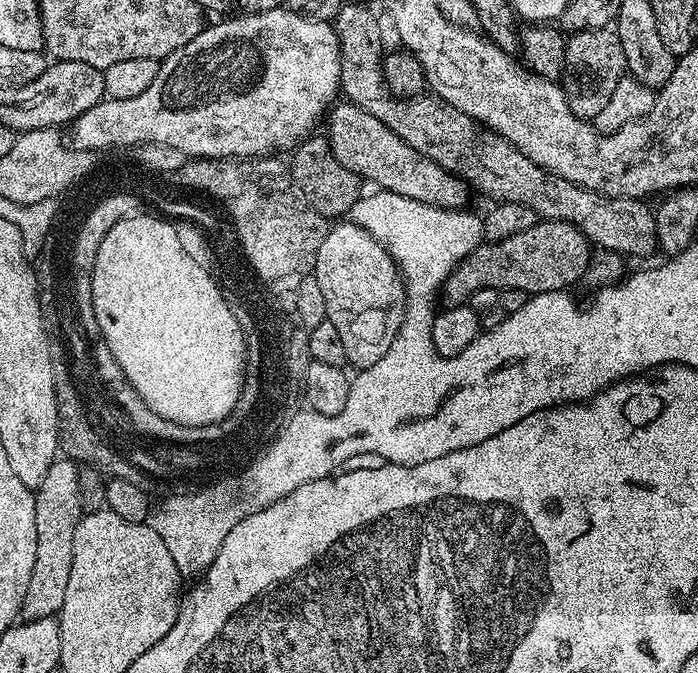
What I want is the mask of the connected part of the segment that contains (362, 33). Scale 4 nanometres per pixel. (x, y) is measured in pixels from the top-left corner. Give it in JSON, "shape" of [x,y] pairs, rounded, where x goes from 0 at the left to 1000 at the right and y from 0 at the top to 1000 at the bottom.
{"shape":[[[489,4],[479,31],[487,64],[487,128],[491,141],[519,163],[553,181],[570,205],[607,232],[628,241],[642,256],[665,263],[678,281],[695,285],[701,299],[723,303],[742,300],[759,306],[774,327],[817,330],[855,370],[881,374],[890,382],[928,380],[941,373],[940,316],[910,291],[862,291],[830,279],[822,270],[771,247],[748,223],[719,207],[703,190],[675,178],[623,140],[600,146],[574,146],[553,140],[547,85],[553,70],[544,61],[544,36],[527,12],[516,6]]]}

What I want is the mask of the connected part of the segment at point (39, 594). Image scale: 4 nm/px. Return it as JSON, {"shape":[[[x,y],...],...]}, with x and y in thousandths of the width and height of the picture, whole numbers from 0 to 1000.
{"shape":[[[95,681],[76,684],[66,710],[49,728],[49,788],[54,788],[54,819],[49,822],[49,848],[43,853],[43,871],[29,895],[27,920],[53,921],[80,915],[89,895],[95,895],[95,869],[100,859],[100,835],[106,829],[106,788],[117,765],[112,712]]]}

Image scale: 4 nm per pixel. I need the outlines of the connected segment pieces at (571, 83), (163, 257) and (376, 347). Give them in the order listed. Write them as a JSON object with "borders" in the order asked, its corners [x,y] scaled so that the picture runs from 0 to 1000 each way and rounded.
{"borders":[[[[875,40],[818,49],[811,59],[805,129],[811,152],[822,163],[822,169],[828,169],[835,178],[852,180],[868,152],[874,152],[874,144],[897,110],[898,100],[900,88],[897,80],[891,80],[891,62],[885,62]]],[[[202,318],[192,322],[181,322],[170,327],[146,354],[146,366],[140,366],[140,383],[135,383],[135,401],[132,403],[132,453],[135,455],[135,471],[139,473],[145,499],[169,544],[175,544],[175,556],[186,568],[209,603],[244,627],[259,629],[261,633],[289,634],[301,629],[314,629],[335,609],[337,599],[341,597],[338,577],[344,577],[344,569],[350,565],[351,556],[351,513],[347,489],[335,467],[331,465],[330,455],[321,447],[319,437],[308,419],[308,413],[298,404],[297,397],[285,385],[272,383],[272,377],[259,373],[252,364],[252,357],[244,354],[244,342],[232,342],[231,333],[223,333],[223,325],[216,318]]],[[[481,330],[471,337],[461,366],[456,366],[450,409],[456,425],[461,425],[461,443],[467,443],[468,474],[479,478],[490,502],[499,541],[510,550],[536,544],[559,520],[559,508],[564,508],[579,477],[579,412],[562,388],[562,379],[521,339],[503,330]]]]}

